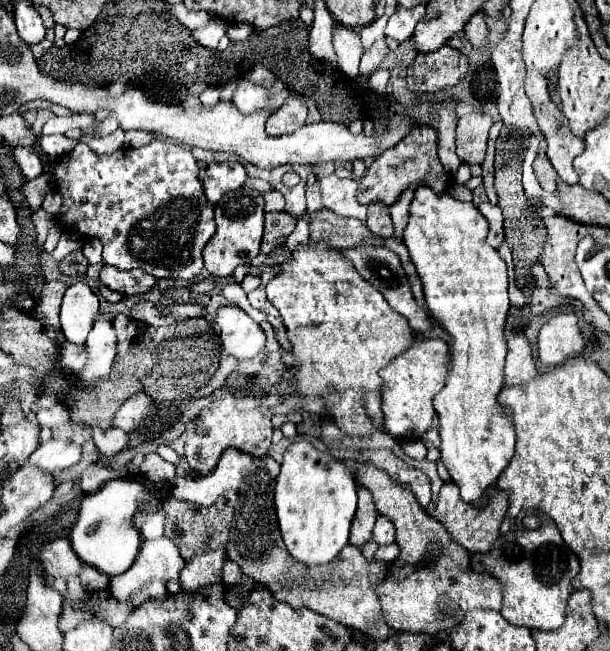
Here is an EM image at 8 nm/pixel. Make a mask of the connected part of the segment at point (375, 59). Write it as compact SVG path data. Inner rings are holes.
M385 39L377 40L371 47L369 53L364 53L359 66L359 73L368 77L382 62L383 58L388 54Z

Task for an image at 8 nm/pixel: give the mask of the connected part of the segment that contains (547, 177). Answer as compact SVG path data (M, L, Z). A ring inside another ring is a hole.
M538 154L538 158L534 160L534 174L540 182L540 186L546 190L546 192L556 192L556 172L548 160L546 154Z

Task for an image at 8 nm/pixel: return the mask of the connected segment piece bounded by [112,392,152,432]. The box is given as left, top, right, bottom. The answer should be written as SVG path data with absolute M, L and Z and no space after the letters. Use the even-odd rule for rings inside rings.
M144 392L128 398L128 400L120 406L120 410L116 412L116 416L114 416L114 420L112 420L112 426L122 428L124 432L132 432L132 430L138 426L138 422L142 420L142 414L148 410L150 404L152 404L152 400L150 400Z

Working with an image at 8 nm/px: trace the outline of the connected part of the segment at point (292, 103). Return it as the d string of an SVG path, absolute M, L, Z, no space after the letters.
M300 96L290 98L278 112L274 112L266 120L266 132L270 136L282 136L296 132L306 124L306 104L300 100Z

